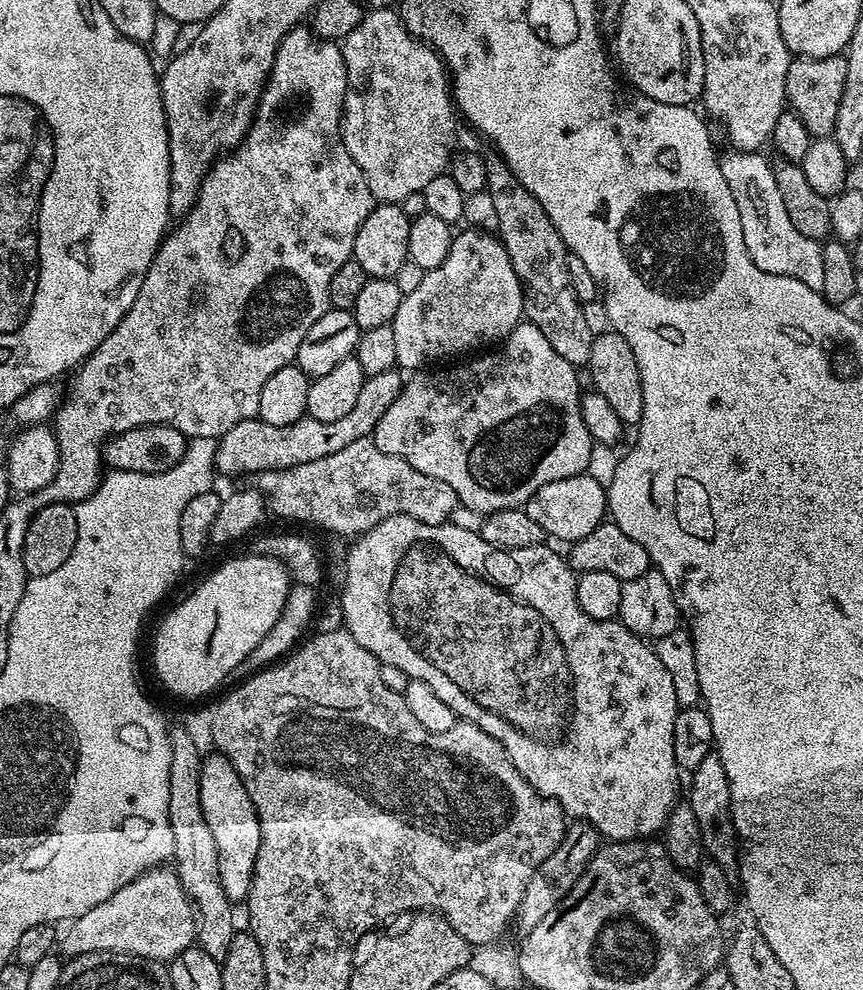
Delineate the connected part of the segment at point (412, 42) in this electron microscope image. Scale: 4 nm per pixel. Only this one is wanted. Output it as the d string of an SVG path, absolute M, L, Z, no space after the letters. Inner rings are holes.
M373 8L342 42L348 89L344 95L342 135L354 162L364 172L377 201L399 204L409 194L423 192L434 178L445 175L454 155L456 120L450 76L439 52L408 31L399 11Z

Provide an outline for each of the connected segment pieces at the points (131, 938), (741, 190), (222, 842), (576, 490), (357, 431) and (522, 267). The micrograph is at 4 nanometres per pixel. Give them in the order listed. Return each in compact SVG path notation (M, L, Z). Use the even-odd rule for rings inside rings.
M164 866L153 868L152 871L119 888L106 902L94 906L94 910L88 910L86 914L71 921L65 927L68 929L59 933L59 951L68 958L91 952L125 952L131 956L145 956L151 960L171 962L179 952L193 947L196 939L196 909L180 885L179 876L175 871L168 869L167 872L166 869Z
M728 150L728 153L720 156L720 169L738 206L746 250L754 266L775 276L798 278L798 282L806 282L806 286L819 290L824 273L821 245L806 234L801 234L794 227L794 222L790 222L790 214L786 214L786 202L782 202L782 194L778 194L773 165L768 165L767 158L760 155L764 154L759 151Z
M205 755L200 766L200 805L202 806L202 814L206 818L206 826L210 826L210 834L214 834L214 846L218 846L222 890L226 890L228 900L244 902L248 899L254 862L258 858L260 823L256 817L254 806L250 802L250 794L246 794L246 786L242 782L242 778L238 778L238 770L225 756L211 755Z
M586 474L562 478L542 486L522 505L524 512L542 526L549 537L556 540L575 542L590 534L599 524L605 523L608 512L608 493L605 485L594 482Z
M399 371L383 372L367 377L362 386L362 394L358 394L358 402L350 410L350 414L338 418L334 422L318 422L305 415L303 420L290 426L270 426L270 422L262 422L258 418L238 422L225 436L219 437L216 446L215 471L224 476L240 476L243 472L259 474L273 472L283 468L293 468L306 462L314 462L314 458L326 458L326 454L335 454L342 446L350 446L350 442L371 437L380 420L390 410L390 406L400 397L405 377Z
M491 154L485 157L487 195L498 218L498 238L511 258L511 265L518 274L524 290L525 319L546 334L550 346L577 366L587 365L592 346L592 333L584 321L583 304L574 293L570 281L569 252L557 227L542 209L536 196L518 182L502 156Z

